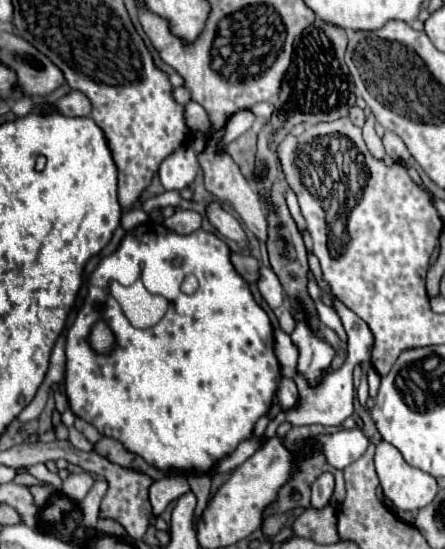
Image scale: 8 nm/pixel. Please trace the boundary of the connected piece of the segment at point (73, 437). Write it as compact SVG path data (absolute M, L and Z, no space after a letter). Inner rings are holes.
M68 427L68 441L80 451L92 451L92 443L80 431L76 431L76 427Z

